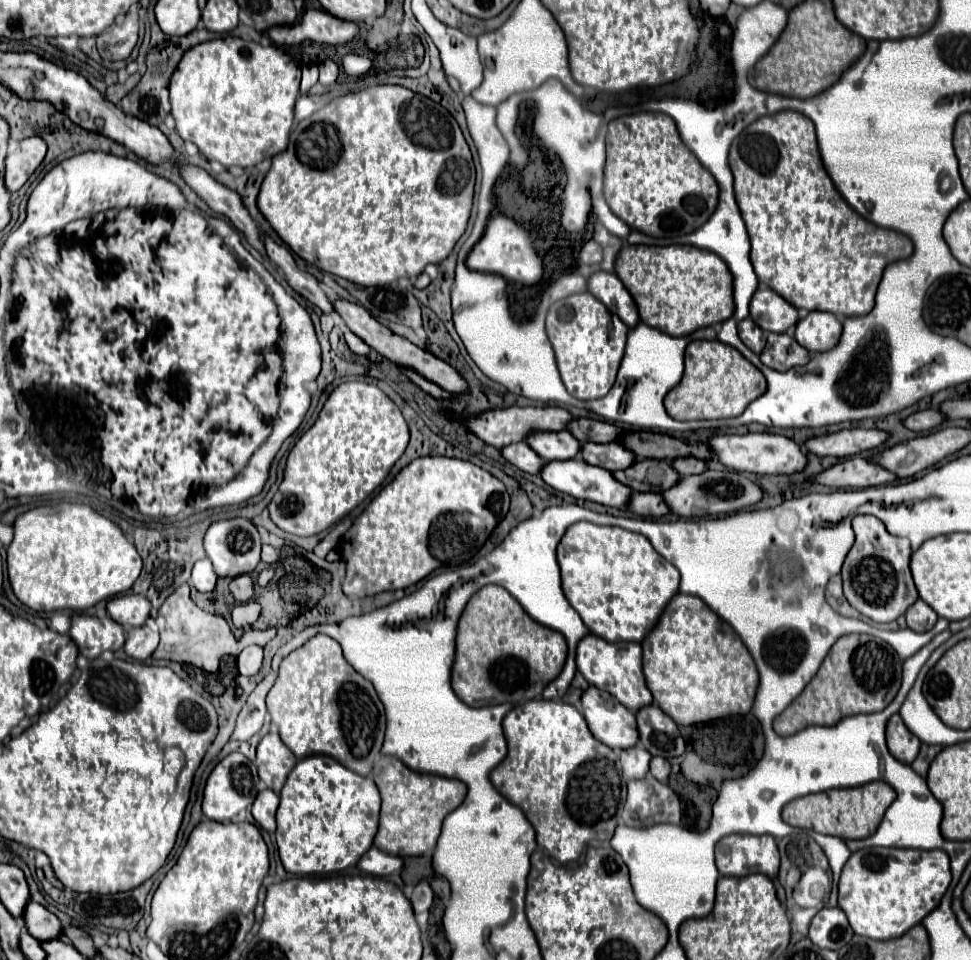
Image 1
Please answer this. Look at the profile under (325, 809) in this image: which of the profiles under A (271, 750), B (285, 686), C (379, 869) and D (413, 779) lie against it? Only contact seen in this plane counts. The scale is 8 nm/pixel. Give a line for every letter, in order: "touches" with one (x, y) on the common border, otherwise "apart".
A: touches (287, 776)
B: touches (335, 760)
C: touches (363, 854)
D: touches (379, 809)

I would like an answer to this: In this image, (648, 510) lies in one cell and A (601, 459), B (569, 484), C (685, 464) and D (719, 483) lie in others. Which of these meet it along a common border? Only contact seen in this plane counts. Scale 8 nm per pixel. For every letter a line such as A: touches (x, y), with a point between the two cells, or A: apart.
A: apart
B: touches (627, 497)
C: apart
D: touches (665, 502)

